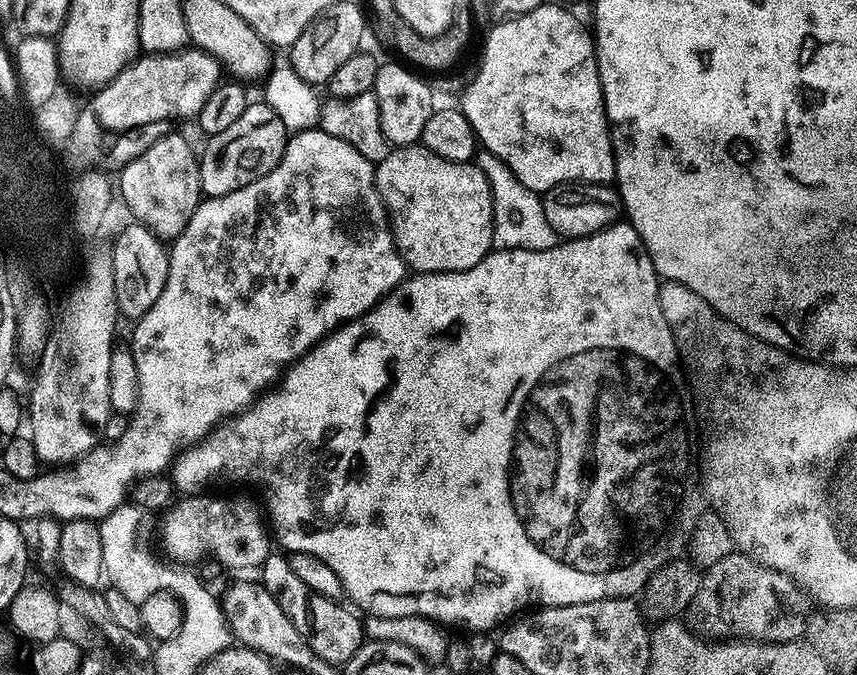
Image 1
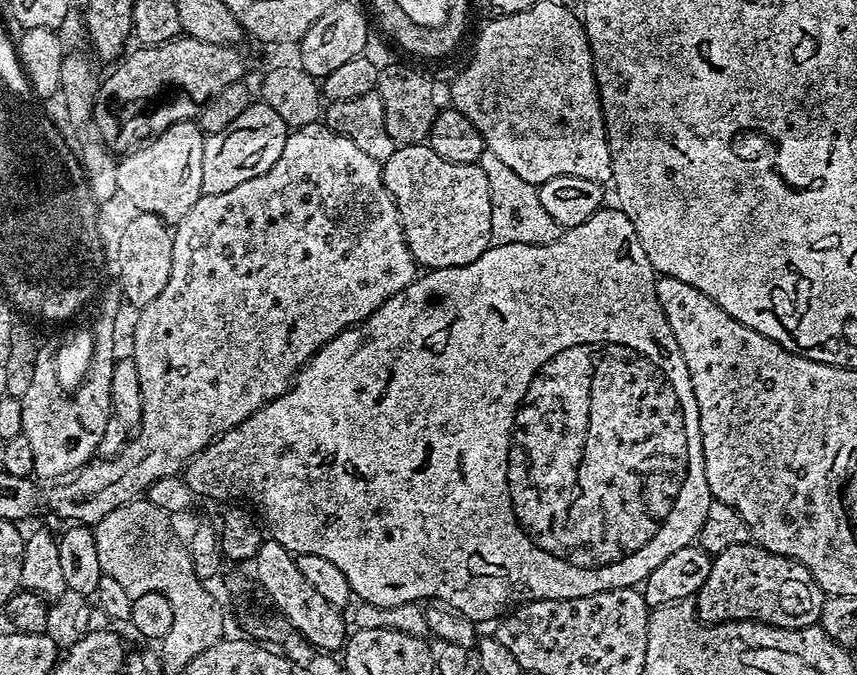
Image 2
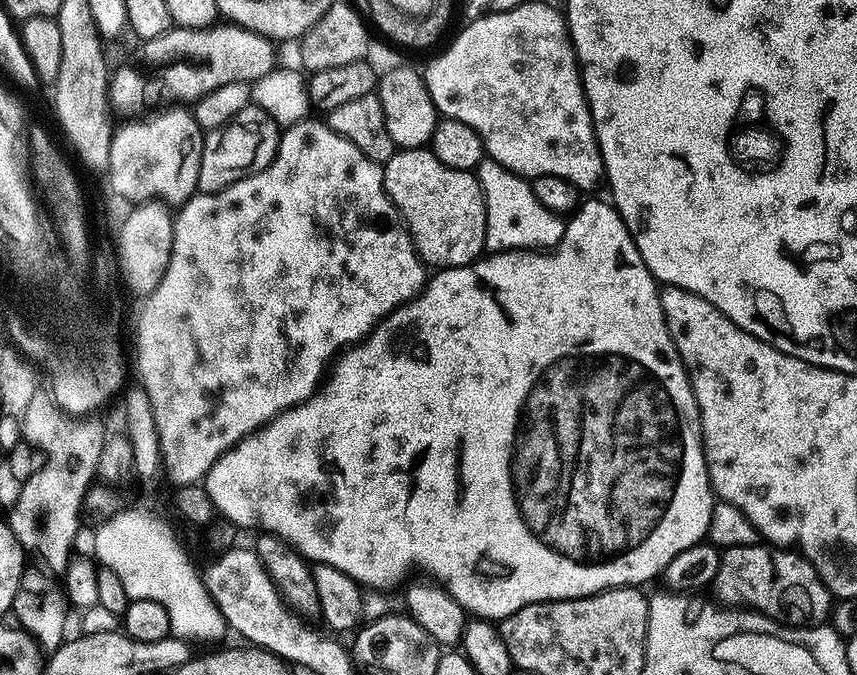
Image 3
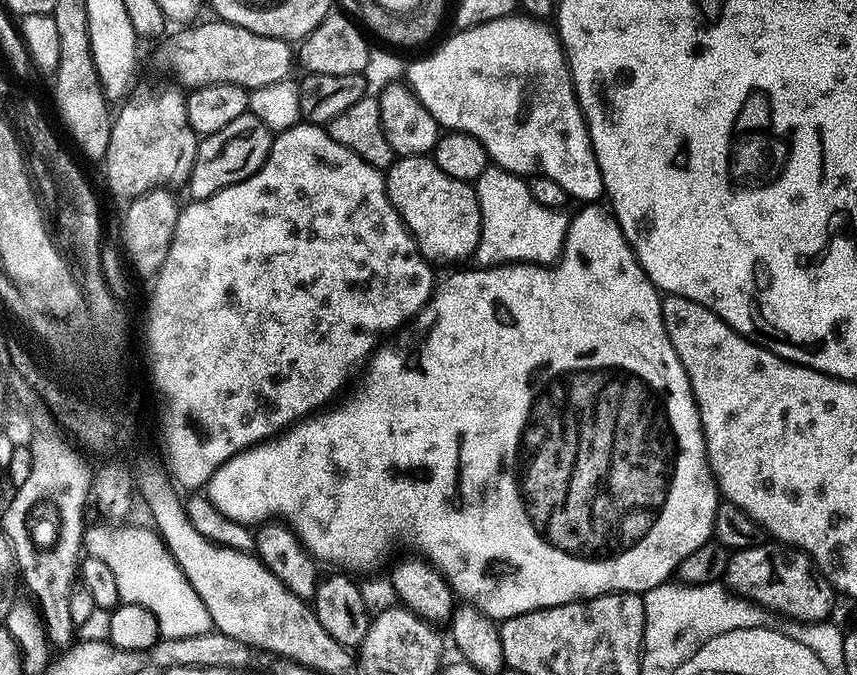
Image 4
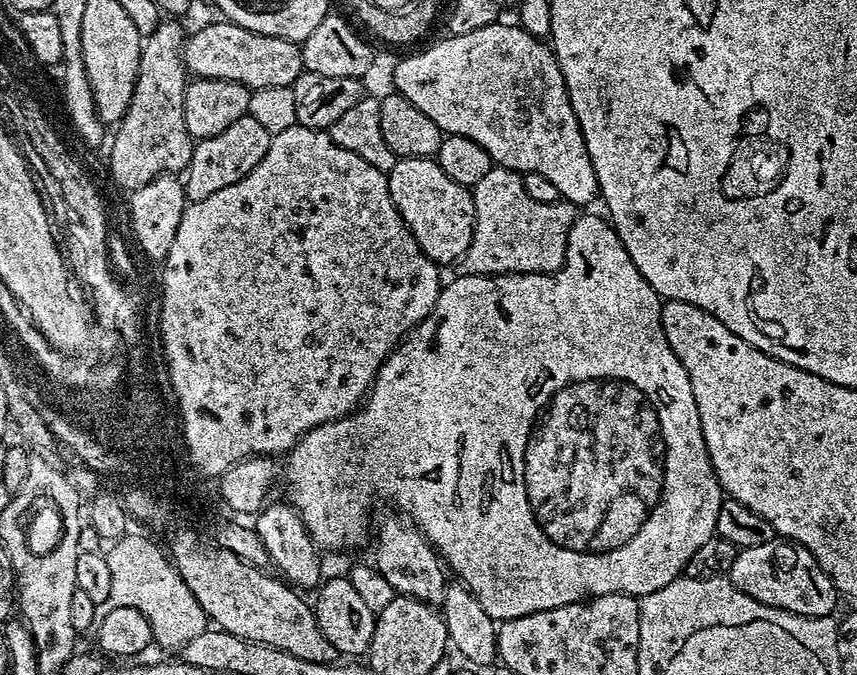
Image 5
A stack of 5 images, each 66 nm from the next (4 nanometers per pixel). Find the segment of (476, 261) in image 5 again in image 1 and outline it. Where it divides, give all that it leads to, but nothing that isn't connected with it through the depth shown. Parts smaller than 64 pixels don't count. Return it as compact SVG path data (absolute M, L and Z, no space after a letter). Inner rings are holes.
M487 150L478 156L478 167L484 171L492 191L492 242L497 249L525 248L526 250L550 250L558 243L558 237L550 222L546 222L544 201L531 192L499 158Z

